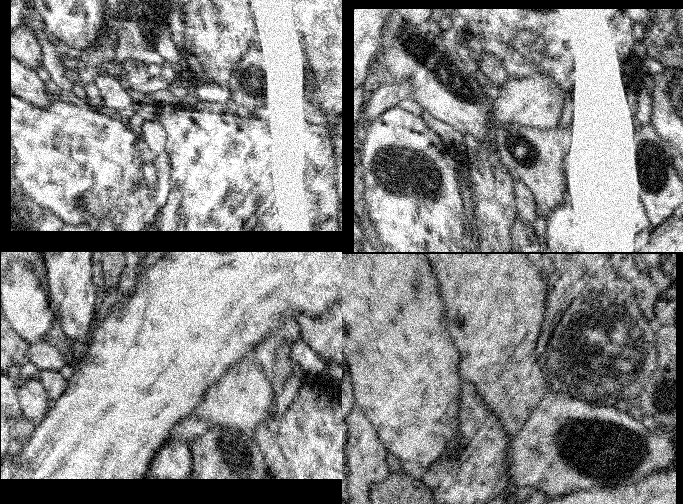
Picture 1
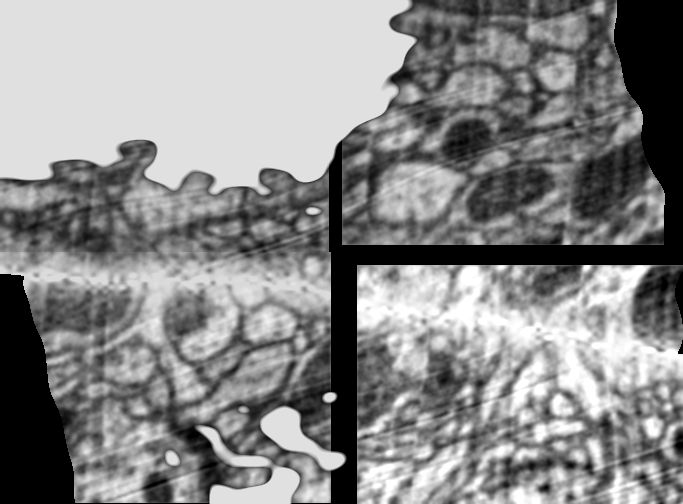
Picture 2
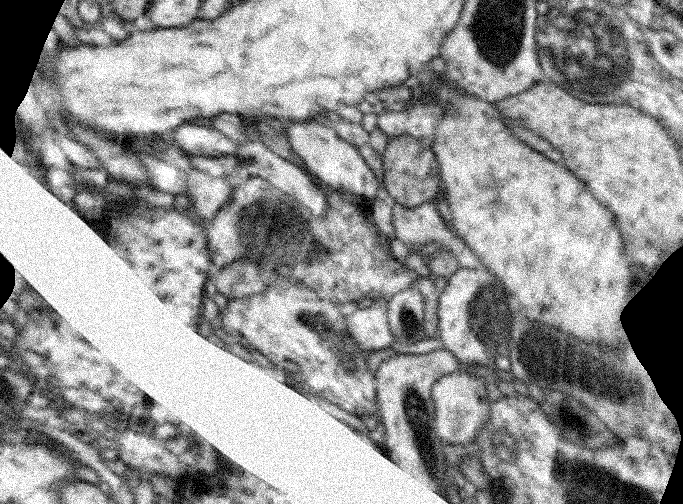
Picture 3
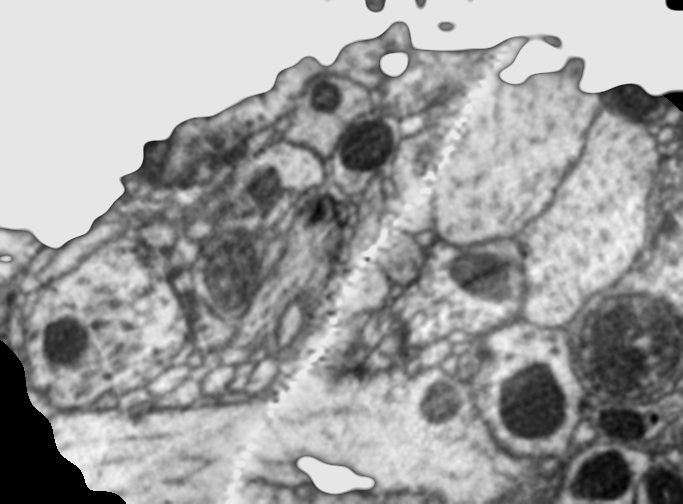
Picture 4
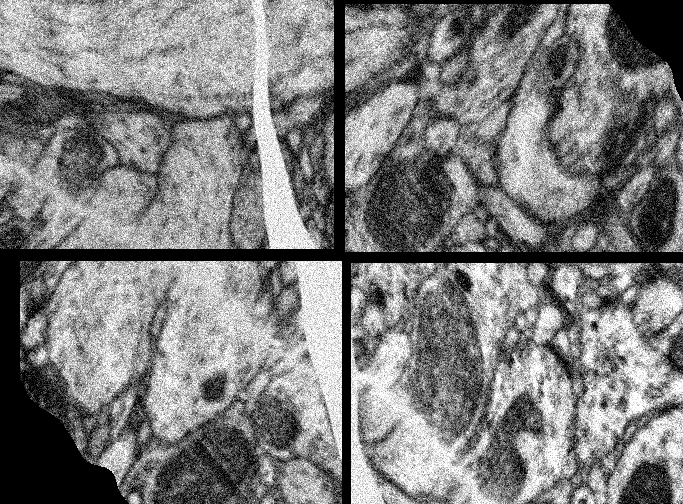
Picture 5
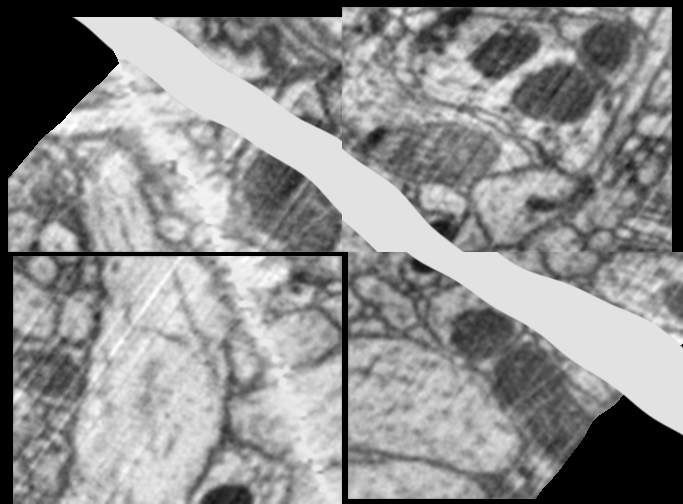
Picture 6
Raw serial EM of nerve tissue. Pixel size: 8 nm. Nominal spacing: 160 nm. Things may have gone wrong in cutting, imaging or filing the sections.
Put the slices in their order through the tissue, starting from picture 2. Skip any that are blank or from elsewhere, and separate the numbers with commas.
2, 5, 6, 3, 1, 4

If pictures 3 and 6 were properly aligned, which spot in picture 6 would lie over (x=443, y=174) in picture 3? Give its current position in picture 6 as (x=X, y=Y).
(x=324, y=360)

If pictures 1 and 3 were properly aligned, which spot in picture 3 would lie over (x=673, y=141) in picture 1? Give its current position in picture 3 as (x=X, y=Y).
(x=445, y=318)

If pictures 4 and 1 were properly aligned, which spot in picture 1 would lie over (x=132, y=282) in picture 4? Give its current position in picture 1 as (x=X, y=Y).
(x=226, y=151)

